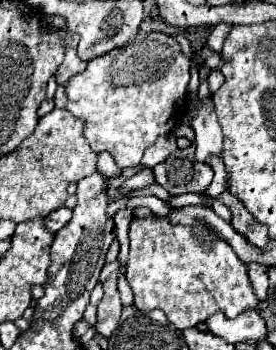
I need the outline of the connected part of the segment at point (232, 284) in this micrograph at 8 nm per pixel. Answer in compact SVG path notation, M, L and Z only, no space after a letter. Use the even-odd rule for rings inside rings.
M166 217L136 219L130 223L130 255L126 263L126 281L134 291L134 305L138 309L162 309L176 329L194 327L196 323L206 321L216 311L224 311L226 317L236 317L240 311L252 309L258 303L258 297L254 297L254 289L250 289L246 265L236 257L226 241L222 241L204 225L194 229L170 225Z

